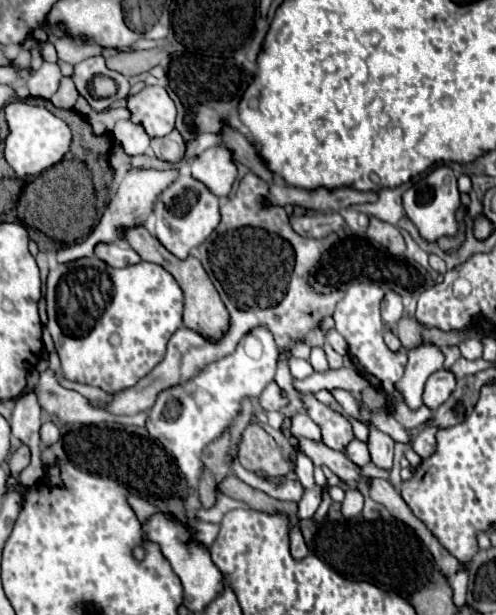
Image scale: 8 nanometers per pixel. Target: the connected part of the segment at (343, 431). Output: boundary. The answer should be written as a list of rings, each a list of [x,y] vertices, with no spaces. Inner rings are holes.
[[[303,393],[301,401],[303,401],[307,415],[319,425],[321,441],[327,447],[343,453],[345,447],[355,439],[349,419],[343,417],[341,413],[329,409],[327,405],[323,405],[319,399],[315,399],[313,393]]]

